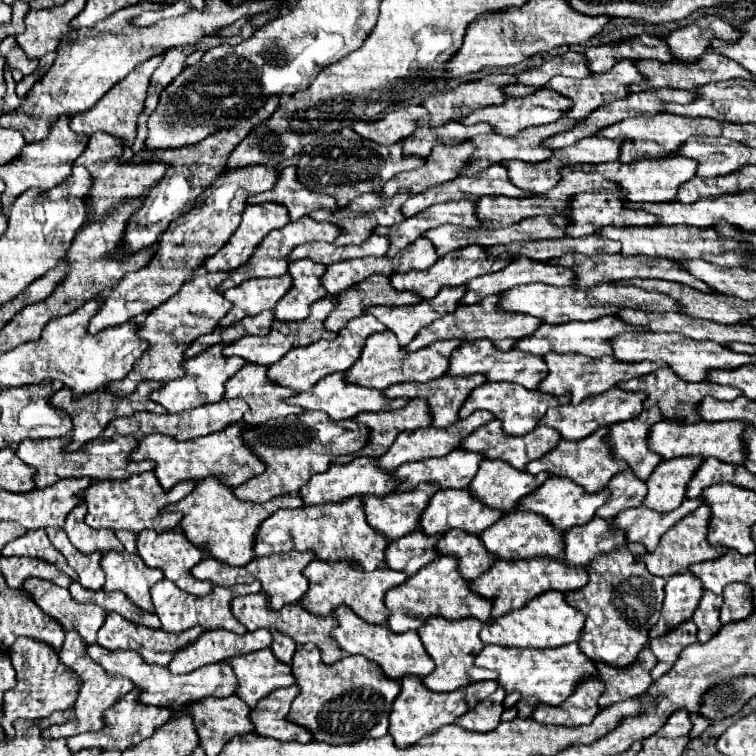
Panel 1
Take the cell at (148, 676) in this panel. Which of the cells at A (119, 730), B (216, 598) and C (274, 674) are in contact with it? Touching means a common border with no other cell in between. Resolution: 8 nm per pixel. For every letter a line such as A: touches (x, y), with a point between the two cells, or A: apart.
A: touches (149, 704)
B: apart
C: touches (233, 673)

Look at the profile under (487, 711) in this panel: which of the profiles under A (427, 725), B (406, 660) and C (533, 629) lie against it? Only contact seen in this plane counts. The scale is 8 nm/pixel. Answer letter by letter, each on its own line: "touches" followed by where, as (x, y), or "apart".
A: touches (476, 703)
B: apart
C: apart

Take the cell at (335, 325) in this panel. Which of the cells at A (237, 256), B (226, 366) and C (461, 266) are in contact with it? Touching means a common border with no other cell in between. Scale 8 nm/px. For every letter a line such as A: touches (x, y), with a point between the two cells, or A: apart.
A: apart
B: apart
C: touches (402, 292)

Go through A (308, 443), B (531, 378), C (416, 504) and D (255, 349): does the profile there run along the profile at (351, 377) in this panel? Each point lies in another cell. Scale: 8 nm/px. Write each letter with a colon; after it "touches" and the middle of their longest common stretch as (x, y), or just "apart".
A: apart
B: touches (448, 358)
C: apart
D: apart

